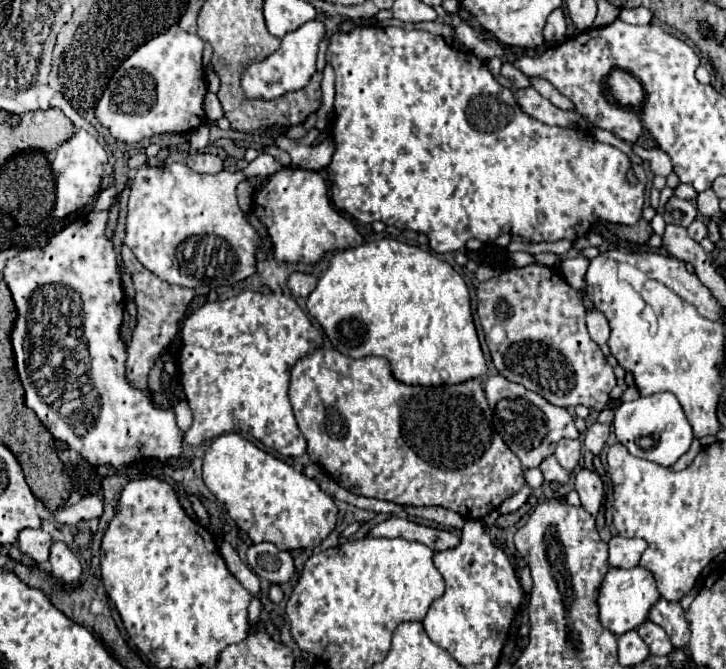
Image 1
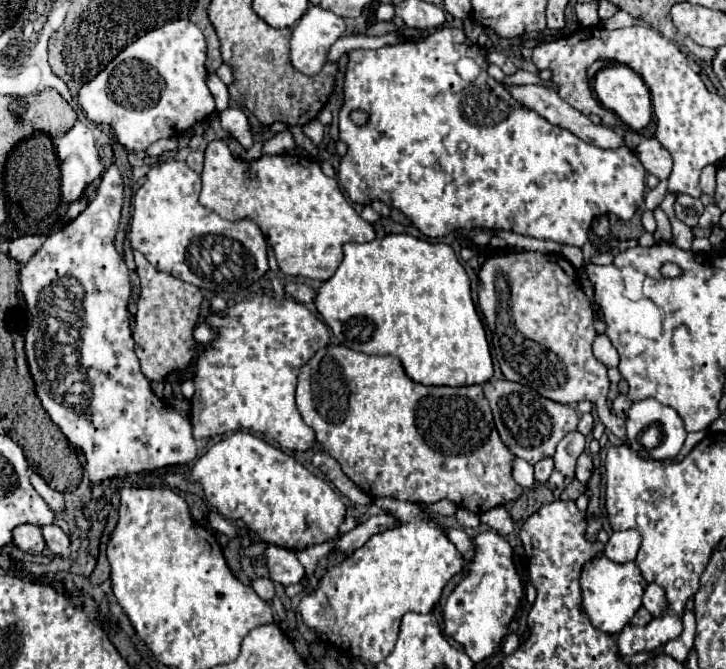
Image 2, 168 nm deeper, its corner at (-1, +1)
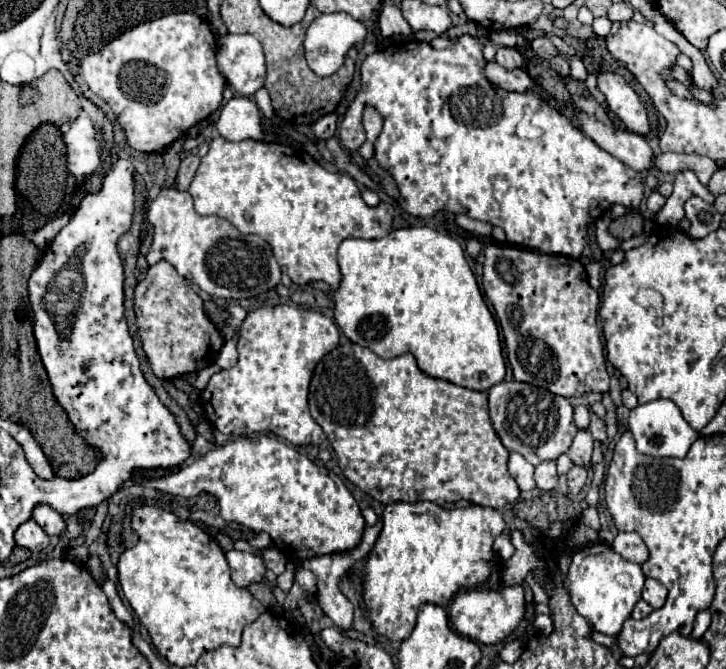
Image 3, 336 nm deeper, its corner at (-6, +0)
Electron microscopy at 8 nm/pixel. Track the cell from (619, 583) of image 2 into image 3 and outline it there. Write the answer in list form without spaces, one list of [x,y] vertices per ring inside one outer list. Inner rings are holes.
[[[597,542],[581,548],[573,554],[573,562],[567,570],[565,586],[577,612],[591,622],[591,626],[607,636],[617,636],[623,628],[623,622],[631,616],[633,606],[641,600],[645,576],[641,566],[629,560],[623,560],[611,550],[609,544]]]

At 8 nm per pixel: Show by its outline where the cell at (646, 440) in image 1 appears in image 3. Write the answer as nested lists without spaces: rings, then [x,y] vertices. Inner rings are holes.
[[[653,400],[647,404],[641,404],[631,410],[629,414],[629,430],[635,436],[637,450],[647,456],[655,458],[683,458],[689,450],[689,446],[697,440],[697,432],[685,422],[683,414],[671,400]]]

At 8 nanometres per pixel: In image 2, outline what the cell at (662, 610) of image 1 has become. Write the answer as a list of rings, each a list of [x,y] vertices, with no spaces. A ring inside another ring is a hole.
[[[648,583],[648,587],[644,589],[642,605],[646,607],[646,611],[650,615],[660,615],[666,607],[666,595],[664,595],[662,587],[658,587],[656,583]]]

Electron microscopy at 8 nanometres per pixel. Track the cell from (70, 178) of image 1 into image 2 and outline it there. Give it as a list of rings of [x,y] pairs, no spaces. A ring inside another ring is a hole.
[[[76,121],[66,135],[56,139],[56,155],[62,171],[62,197],[72,203],[104,171],[98,143],[86,125]]]

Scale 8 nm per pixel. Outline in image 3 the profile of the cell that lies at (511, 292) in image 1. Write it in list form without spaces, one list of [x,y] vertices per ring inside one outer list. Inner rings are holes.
[[[489,244],[485,248],[483,290],[499,318],[515,380],[547,388],[563,398],[609,392],[609,374],[605,370],[605,354],[597,328],[599,294],[589,286],[587,272],[579,260],[559,254],[537,254],[533,250],[521,250],[519,246]]]

